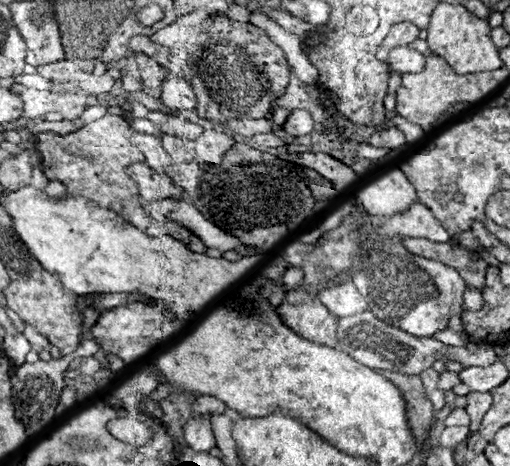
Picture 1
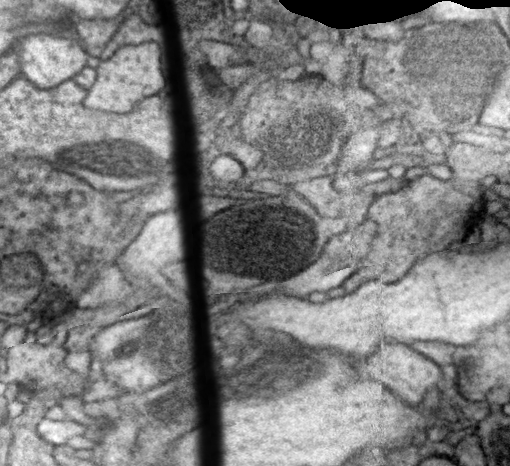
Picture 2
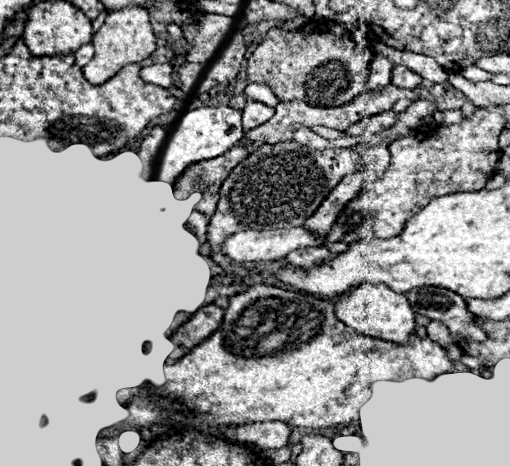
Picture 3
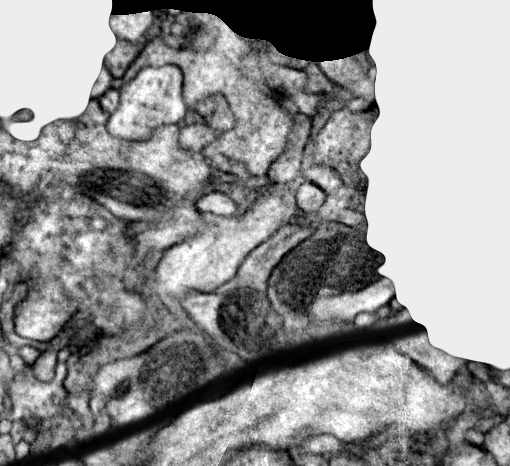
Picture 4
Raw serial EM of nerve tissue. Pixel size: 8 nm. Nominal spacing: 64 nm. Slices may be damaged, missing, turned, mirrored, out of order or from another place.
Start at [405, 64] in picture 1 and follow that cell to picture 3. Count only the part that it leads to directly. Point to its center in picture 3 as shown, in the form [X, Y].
[157, 74]

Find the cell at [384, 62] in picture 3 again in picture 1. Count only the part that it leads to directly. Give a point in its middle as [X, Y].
[174, 91]

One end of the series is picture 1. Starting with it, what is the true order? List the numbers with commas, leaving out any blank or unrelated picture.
1, 2, 4, 3

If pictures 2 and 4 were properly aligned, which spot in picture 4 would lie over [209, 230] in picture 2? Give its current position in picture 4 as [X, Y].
[290, 262]

